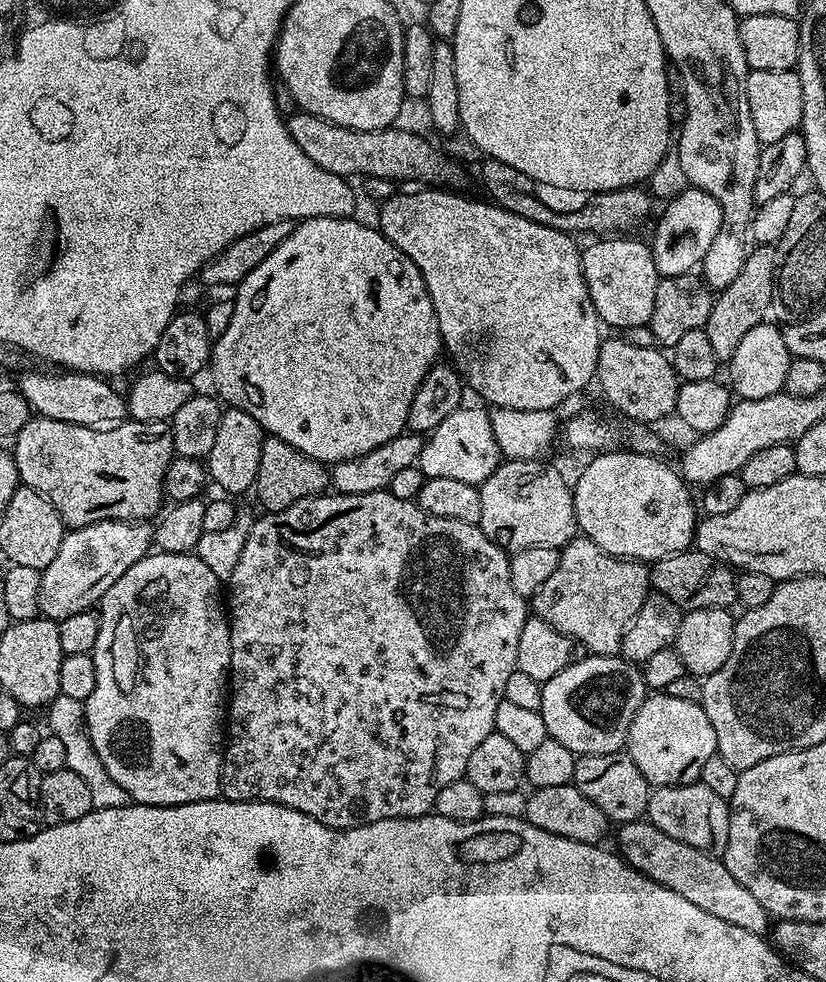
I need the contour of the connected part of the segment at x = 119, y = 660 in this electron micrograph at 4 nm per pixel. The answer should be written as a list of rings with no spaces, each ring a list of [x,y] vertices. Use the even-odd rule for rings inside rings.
[[[153,551],[143,556],[106,594],[98,605],[100,629],[91,650],[94,662],[94,694],[83,701],[84,722],[88,729],[88,737],[98,754],[102,758],[102,766],[128,792],[129,797],[137,804],[150,806],[178,806],[179,804],[193,804],[199,800],[215,800],[221,795],[220,771],[224,761],[224,745],[226,743],[226,689],[230,684],[230,630],[228,629],[228,613],[226,600],[222,595],[222,582],[192,552],[161,552]]]

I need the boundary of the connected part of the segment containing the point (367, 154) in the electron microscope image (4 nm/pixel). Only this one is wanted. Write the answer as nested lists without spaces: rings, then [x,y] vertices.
[[[301,110],[287,117],[288,133],[322,170],[347,178],[350,175],[377,176],[393,182],[417,180],[420,186],[443,186],[448,190],[459,189],[464,172],[444,152],[439,152],[430,141],[416,132],[403,132],[400,126],[382,130],[350,130],[346,126],[331,124],[320,116]]]

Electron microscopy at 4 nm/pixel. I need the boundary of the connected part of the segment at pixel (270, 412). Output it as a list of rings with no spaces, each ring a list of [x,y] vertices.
[[[312,216],[301,220],[282,246],[278,246],[278,250],[271,252],[265,260],[258,262],[258,266],[254,266],[254,270],[250,270],[250,274],[246,274],[235,292],[232,300],[234,318],[230,318],[226,334],[215,337],[210,357],[210,373],[217,388],[215,391],[225,405],[250,414],[250,418],[259,422],[268,436],[290,442],[290,446],[302,450],[302,454],[319,460],[325,466],[370,454],[370,450],[382,446],[382,442],[390,442],[390,438],[401,435],[407,429],[410,402],[414,402],[414,394],[418,394],[422,378],[426,378],[432,365],[442,356],[440,323],[436,321],[432,299],[418,266],[414,266],[414,262],[410,262],[410,258],[406,258],[398,246],[390,243],[379,228],[359,225],[351,218],[333,216]]]

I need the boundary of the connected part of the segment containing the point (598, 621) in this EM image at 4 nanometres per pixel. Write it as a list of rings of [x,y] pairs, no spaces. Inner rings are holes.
[[[578,534],[560,549],[558,570],[542,582],[542,586],[530,598],[530,608],[535,619],[545,620],[554,630],[574,638],[584,647],[585,653],[594,656],[615,656],[622,646],[624,631],[642,610],[650,591],[650,568],[639,560],[626,560],[622,556],[612,556],[598,547],[587,536]]]

